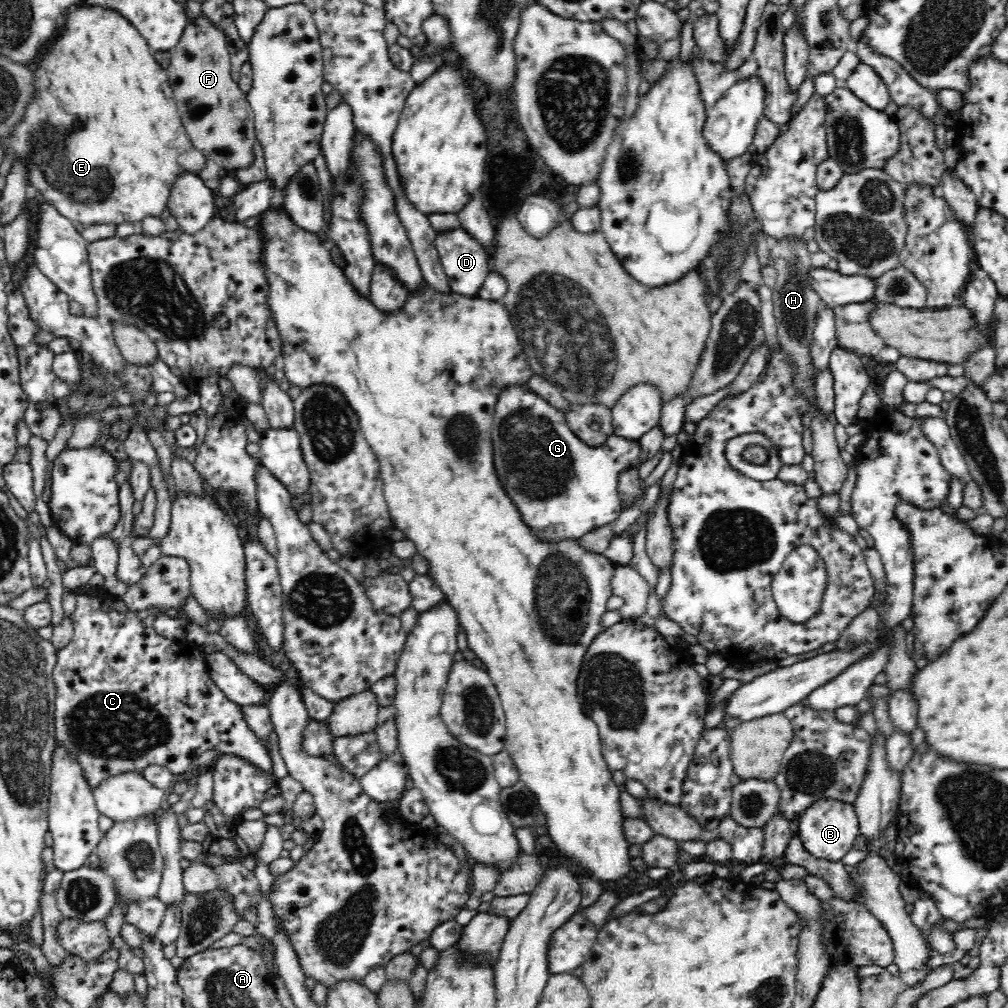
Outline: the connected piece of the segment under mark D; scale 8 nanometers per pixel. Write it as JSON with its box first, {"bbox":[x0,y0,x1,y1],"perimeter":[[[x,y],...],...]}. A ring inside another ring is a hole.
{"bbox":[435,226,492,297],"perimeter":[[[462,226],[437,233],[435,248],[440,265],[448,278],[450,290],[464,296],[476,297],[478,289],[484,285],[485,279],[492,271],[491,250],[486,250],[486,247],[476,238],[468,235]]]}

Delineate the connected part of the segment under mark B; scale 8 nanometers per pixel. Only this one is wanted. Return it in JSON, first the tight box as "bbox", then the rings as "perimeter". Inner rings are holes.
{"bbox":[794,800,859,862],"perimeter":[[[834,800],[816,802],[816,804],[806,809],[800,818],[797,818],[794,826],[796,835],[802,841],[806,852],[810,853],[810,856],[832,862],[838,862],[840,858],[844,858],[848,854],[848,850],[854,848],[855,840],[859,836],[859,821],[855,813],[855,807]]]}

